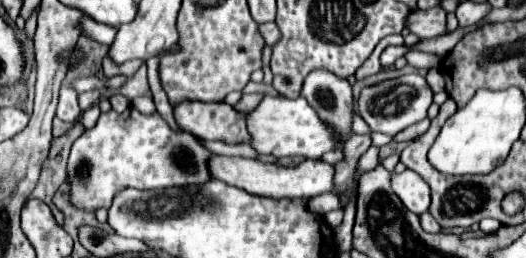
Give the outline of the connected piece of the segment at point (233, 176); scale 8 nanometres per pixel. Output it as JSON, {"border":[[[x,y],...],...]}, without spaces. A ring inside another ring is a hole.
{"border":[[[211,156],[209,170],[215,180],[223,180],[229,186],[241,188],[249,194],[259,194],[267,198],[313,198],[323,192],[333,192],[333,166],[321,160],[305,160],[299,166],[279,166],[263,164],[259,160],[239,158],[239,156]]]}

